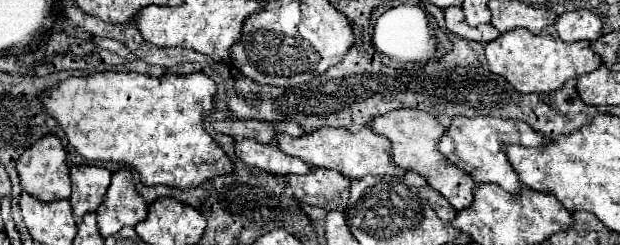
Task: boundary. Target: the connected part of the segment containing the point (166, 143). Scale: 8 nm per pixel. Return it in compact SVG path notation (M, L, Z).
M93 73L87 77L69 77L57 87L43 93L41 101L69 137L69 143L89 161L125 163L141 173L145 185L169 185L179 189L193 189L213 177L233 173L233 163L217 141L205 131L205 115L215 111L217 85L203 73L191 75L163 75L149 77L139 73Z

